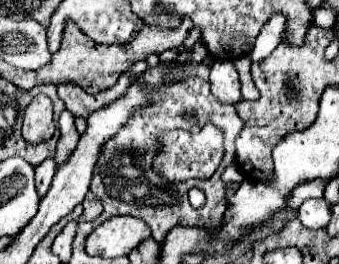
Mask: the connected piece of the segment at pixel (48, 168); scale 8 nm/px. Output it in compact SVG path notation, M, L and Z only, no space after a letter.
M45 159L41 165L35 167L35 179L37 179L37 187L39 187L39 195L43 197L47 193L47 187L51 185L51 179L53 179L53 173L55 173L55 159Z

